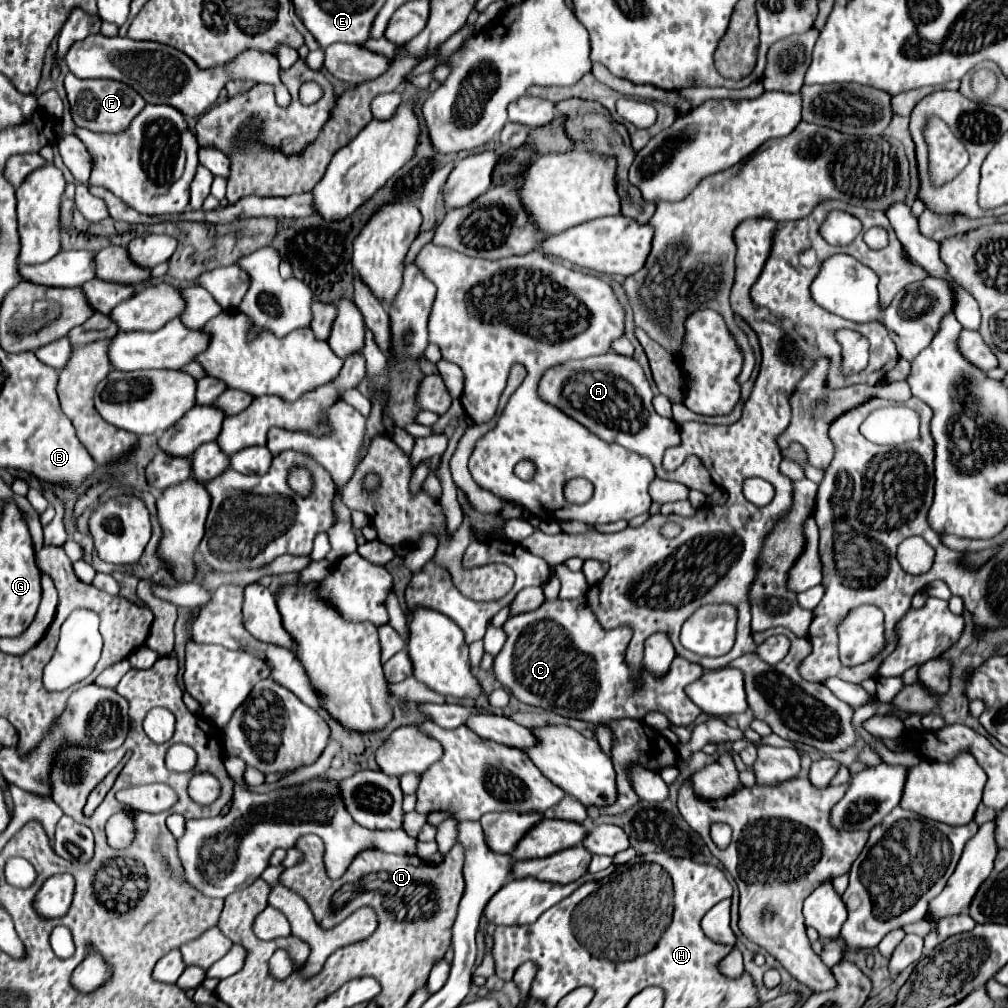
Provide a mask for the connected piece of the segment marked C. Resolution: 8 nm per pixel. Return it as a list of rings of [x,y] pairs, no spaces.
[[[573,599],[573,601],[545,601],[539,609],[521,613],[517,617],[507,619],[503,625],[507,633],[507,641],[497,653],[493,661],[493,675],[499,683],[503,683],[519,701],[559,713],[563,717],[575,717],[583,721],[591,721],[595,725],[609,723],[613,719],[643,719],[649,711],[663,713],[673,725],[689,725],[697,719],[701,709],[689,701],[685,687],[697,681],[703,675],[703,667],[697,663],[689,663],[681,657],[677,657],[669,669],[669,673],[661,679],[653,679],[645,669],[641,669],[643,687],[635,689],[631,683],[631,671],[625,667],[625,649],[633,637],[633,629],[629,625],[621,625],[617,629],[605,631],[591,609],[585,605],[585,599]]]

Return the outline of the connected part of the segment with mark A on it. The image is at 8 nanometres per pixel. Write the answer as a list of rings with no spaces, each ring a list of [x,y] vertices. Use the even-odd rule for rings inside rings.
[[[611,351],[605,355],[555,365],[543,373],[537,393],[541,399],[545,399],[545,403],[555,405],[565,415],[595,433],[599,439],[623,445],[625,449],[647,457],[653,463],[657,477],[683,483],[687,489],[701,491],[703,495],[711,495],[717,488],[697,457],[687,457],[687,461],[683,461],[683,465],[679,465],[675,471],[665,471],[661,467],[665,449],[681,445],[679,427],[673,419],[665,419],[653,409],[653,393],[649,381],[633,357],[623,357]]]

